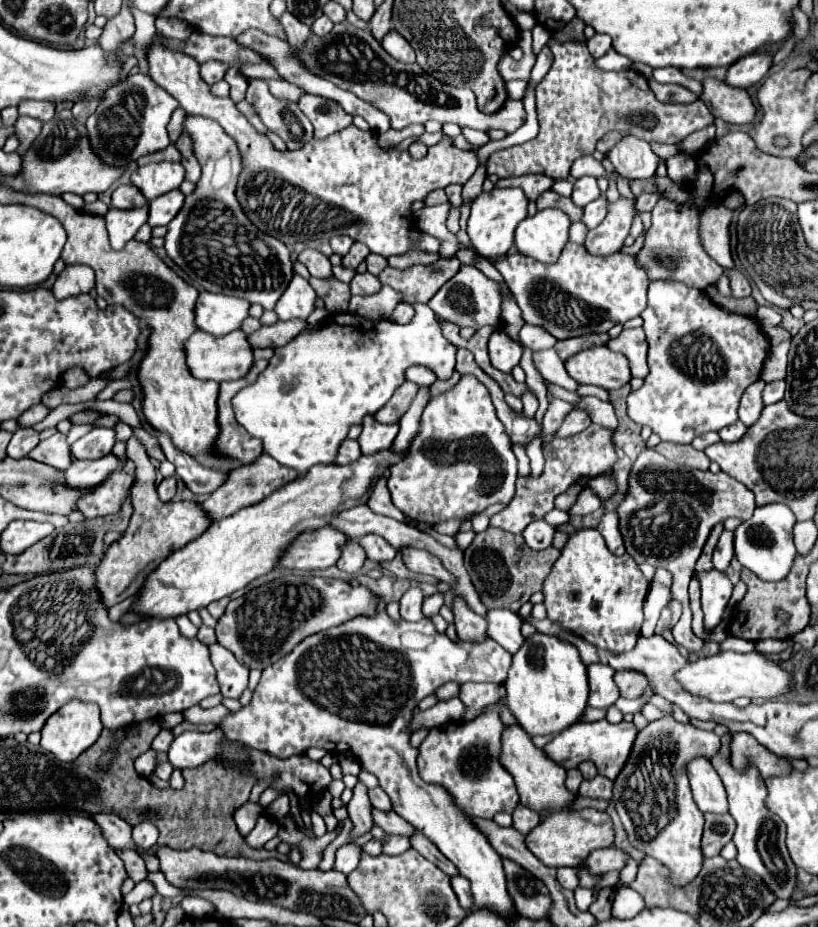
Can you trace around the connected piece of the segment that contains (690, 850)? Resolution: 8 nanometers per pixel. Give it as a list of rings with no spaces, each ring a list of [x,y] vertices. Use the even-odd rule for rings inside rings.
[[[663,716],[637,732],[631,756],[613,782],[611,800],[615,802],[631,846],[663,862],[671,872],[673,884],[691,882],[699,874],[703,862],[701,839],[705,819],[691,796],[685,770],[687,762],[695,756],[711,760],[719,748],[721,738],[715,732],[699,730],[691,722],[681,724],[673,716]]]

